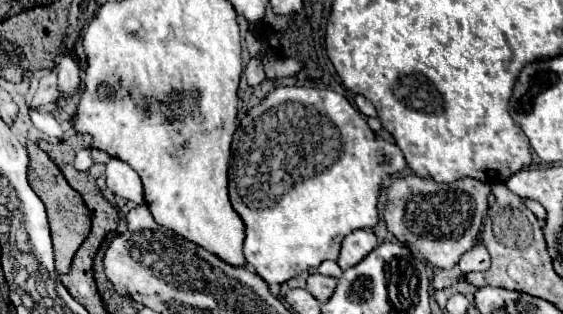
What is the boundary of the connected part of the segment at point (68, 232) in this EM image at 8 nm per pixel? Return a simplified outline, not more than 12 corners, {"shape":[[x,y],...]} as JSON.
{"shape":[[28,140],[28,182],[48,210],[58,274],[90,232],[90,210]]}

